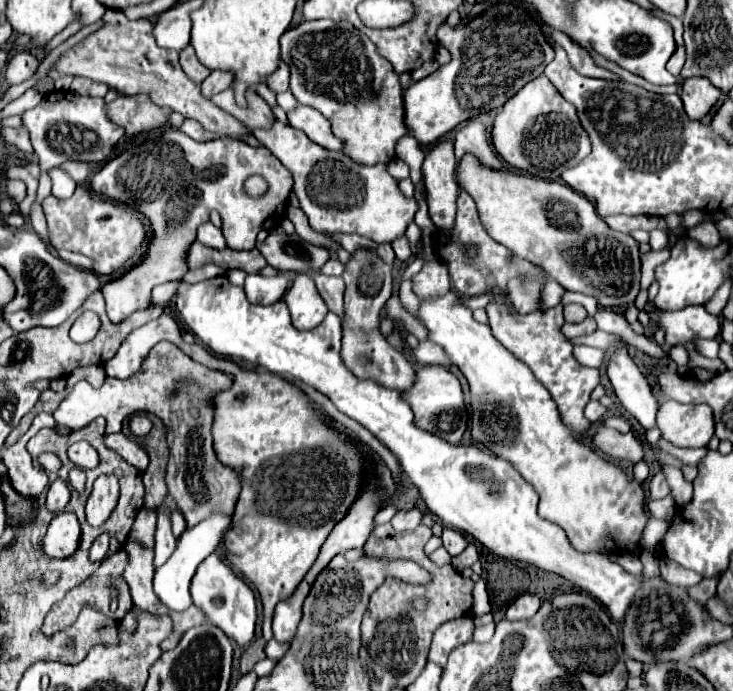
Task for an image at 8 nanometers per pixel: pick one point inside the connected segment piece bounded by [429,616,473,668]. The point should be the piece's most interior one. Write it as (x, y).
(457, 632)

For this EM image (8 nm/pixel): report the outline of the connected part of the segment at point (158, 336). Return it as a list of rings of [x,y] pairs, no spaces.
[[[163,314],[161,318],[151,320],[143,324],[141,328],[133,330],[122,342],[115,358],[105,362],[107,376],[131,378],[133,374],[141,370],[141,364],[147,358],[147,352],[151,352],[151,348],[161,340],[168,340],[177,346],[183,346],[181,330],[169,314]]]

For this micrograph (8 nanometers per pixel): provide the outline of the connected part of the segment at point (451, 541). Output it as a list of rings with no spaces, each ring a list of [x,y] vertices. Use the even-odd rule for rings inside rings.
[[[443,528],[443,546],[445,550],[451,554],[451,556],[457,556],[461,554],[465,548],[467,548],[467,540],[465,536],[459,532],[459,530],[453,530],[453,528]]]

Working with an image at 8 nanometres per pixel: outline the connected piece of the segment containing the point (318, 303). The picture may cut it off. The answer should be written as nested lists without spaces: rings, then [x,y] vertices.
[[[297,276],[293,286],[285,294],[285,302],[291,310],[293,326],[299,330],[311,330],[319,326],[327,314],[327,304],[319,296],[315,282],[309,276]]]

